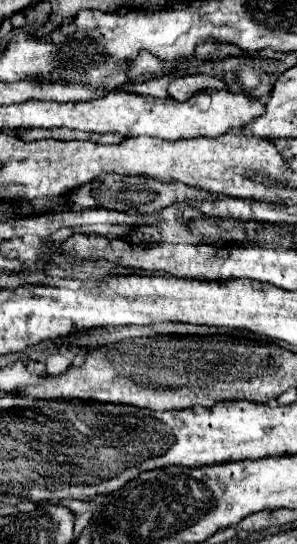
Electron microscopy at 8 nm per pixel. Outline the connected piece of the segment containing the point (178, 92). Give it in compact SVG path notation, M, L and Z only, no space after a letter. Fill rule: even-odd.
M207 74L181 76L181 78L175 78L169 84L169 96L173 100L179 100L179 102L189 100L191 96L195 96L203 90L227 90L227 84L221 82L219 78L213 78L213 76L207 76Z

